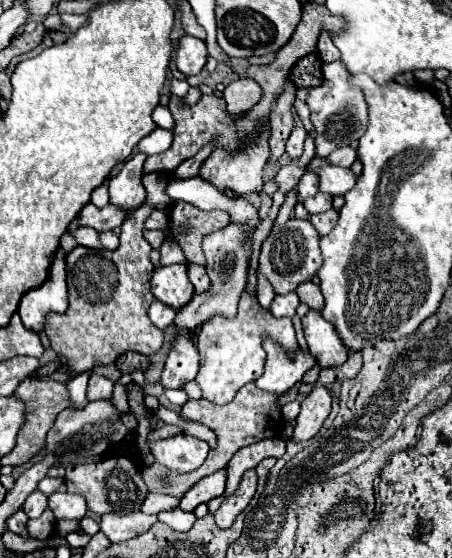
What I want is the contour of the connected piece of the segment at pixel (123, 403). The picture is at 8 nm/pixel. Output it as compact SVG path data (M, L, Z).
M116 380L116 382L114 382L114 394L112 394L112 398L114 398L114 404L116 404L122 412L128 412L126 386L124 386L124 384L120 384L120 380Z

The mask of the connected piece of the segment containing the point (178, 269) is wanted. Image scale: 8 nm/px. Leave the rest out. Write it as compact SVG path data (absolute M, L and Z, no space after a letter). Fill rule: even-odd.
M172 264L154 270L150 288L156 300L160 300L162 304L174 310L180 310L194 296L194 286L188 280L186 264Z

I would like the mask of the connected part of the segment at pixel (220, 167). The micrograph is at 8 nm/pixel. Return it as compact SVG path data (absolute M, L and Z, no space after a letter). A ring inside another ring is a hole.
M264 128L264 136L260 136L260 144L252 144L252 148L242 148L242 150L236 150L236 152L224 152L222 148L214 150L212 156L202 164L200 168L200 176L208 182L212 182L218 190L234 190L238 192L240 196L244 194L260 194L266 208L270 206L270 196L262 192L262 176L264 176L264 166L266 166L266 160L268 160L268 154L270 154L270 148L268 148L268 132L270 128Z

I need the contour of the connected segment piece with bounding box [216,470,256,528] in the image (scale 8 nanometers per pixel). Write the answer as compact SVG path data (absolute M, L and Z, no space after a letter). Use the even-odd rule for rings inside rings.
M246 470L242 480L240 480L238 490L232 496L228 496L220 504L220 508L216 510L216 524L220 528L230 528L234 518L250 504L254 492L256 492L256 472L254 470Z

